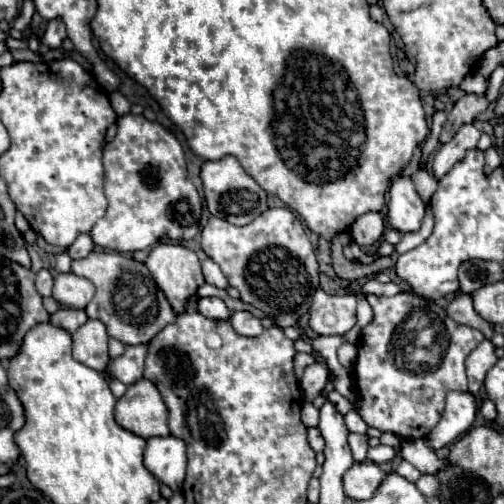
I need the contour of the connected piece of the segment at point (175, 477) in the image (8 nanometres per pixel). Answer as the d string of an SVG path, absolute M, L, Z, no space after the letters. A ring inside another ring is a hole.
M175 436L165 438L149 438L143 454L145 468L163 484L167 484L173 490L183 488L185 480L185 442L181 442Z

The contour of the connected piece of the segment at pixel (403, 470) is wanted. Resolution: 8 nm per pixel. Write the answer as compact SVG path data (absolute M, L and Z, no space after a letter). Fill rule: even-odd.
M401 460L401 464L397 466L397 474L405 476L409 482L417 482L417 478L421 476L421 474L419 474L419 470L417 470L413 464L409 464L407 460Z

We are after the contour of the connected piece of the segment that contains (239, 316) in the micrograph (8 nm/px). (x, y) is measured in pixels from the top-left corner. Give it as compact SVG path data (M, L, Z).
M233 312L231 314L231 326L241 336L257 336L263 332L261 320L249 312Z

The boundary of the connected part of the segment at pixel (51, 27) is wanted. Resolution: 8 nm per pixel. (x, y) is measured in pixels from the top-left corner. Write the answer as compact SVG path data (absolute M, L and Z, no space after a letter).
M61 18L51 20L51 22L47 24L45 34L41 36L41 42L43 42L43 44L47 44L49 48L61 48L63 40L65 40L65 26L63 26Z

